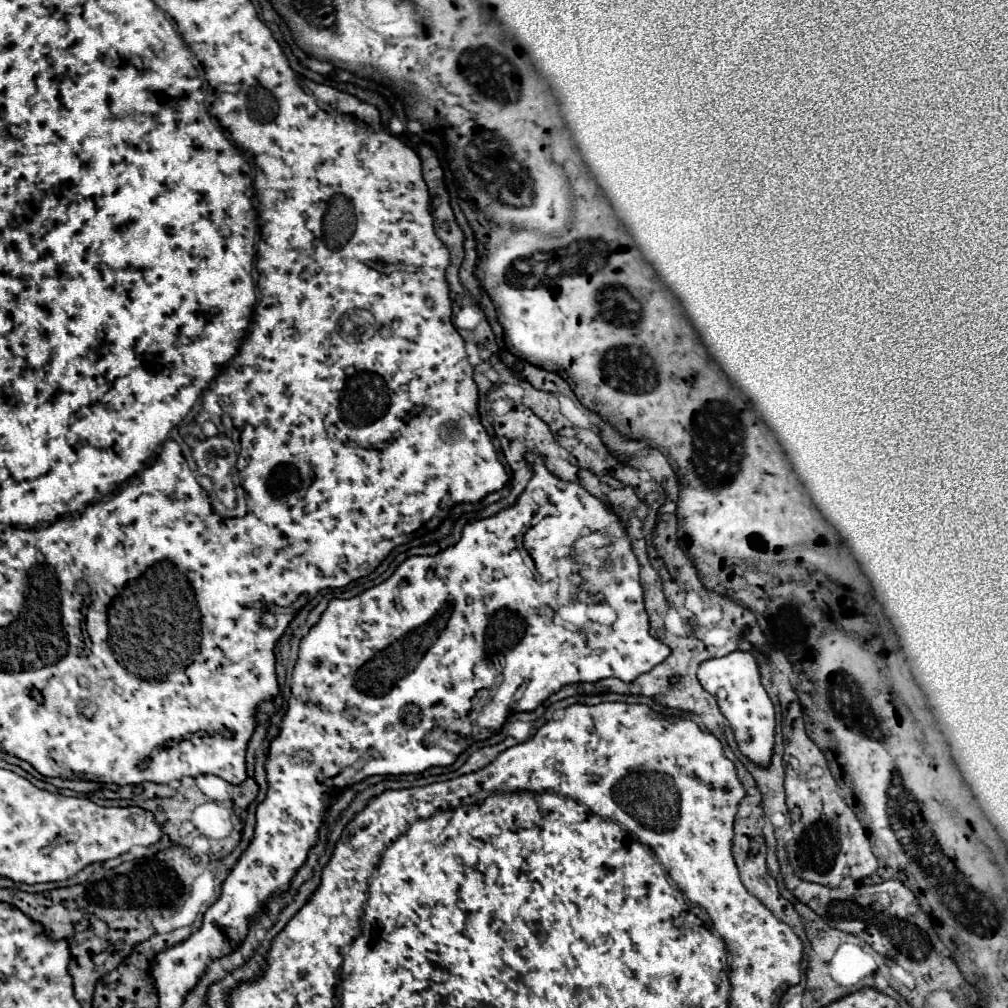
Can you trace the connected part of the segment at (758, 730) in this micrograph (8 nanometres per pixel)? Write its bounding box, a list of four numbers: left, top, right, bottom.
[699,652,775,768]

